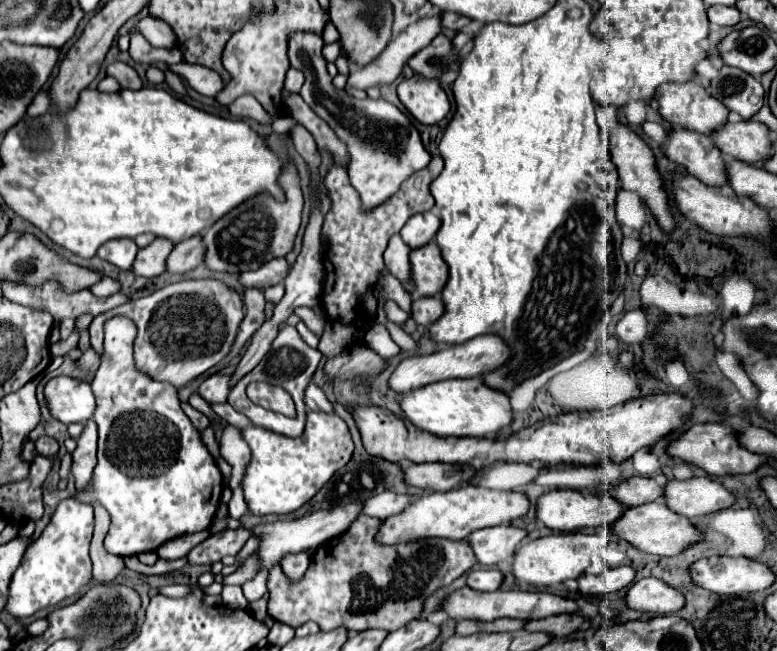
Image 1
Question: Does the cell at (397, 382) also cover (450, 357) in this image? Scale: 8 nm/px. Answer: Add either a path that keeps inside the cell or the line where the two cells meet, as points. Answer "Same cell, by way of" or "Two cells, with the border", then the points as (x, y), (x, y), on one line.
Same cell, by way of (423, 364)

